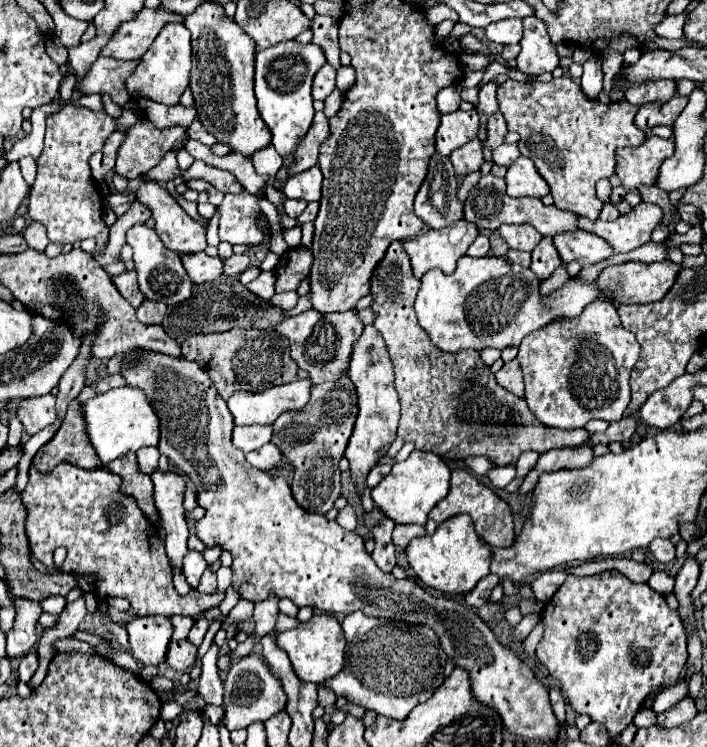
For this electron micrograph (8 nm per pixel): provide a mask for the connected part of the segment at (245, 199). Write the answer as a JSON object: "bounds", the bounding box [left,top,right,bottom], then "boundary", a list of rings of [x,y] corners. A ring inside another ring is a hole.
{"bounds":[220,192,264,244],"boundary":[[[248,192],[242,194],[225,194],[220,210],[220,240],[230,244],[260,244],[264,240],[262,230],[256,226],[256,216],[260,212],[258,208],[258,196],[252,196]]]}

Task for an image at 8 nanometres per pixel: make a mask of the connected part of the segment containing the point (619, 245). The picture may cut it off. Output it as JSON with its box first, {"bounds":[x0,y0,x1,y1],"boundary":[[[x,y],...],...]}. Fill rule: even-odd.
{"bounds":[578,202,664,252],"boundary":[[[640,202],[638,206],[632,206],[628,214],[618,216],[618,220],[614,222],[590,222],[586,218],[580,218],[578,228],[602,236],[614,248],[614,252],[632,252],[650,242],[650,236],[654,228],[662,222],[662,218],[664,212],[660,206]]]}

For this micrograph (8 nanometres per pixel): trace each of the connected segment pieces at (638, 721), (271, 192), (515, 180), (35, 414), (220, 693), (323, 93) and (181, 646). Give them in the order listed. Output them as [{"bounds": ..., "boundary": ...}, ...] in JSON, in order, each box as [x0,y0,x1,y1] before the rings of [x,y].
[{"bounds":[633,707,657,728],"boundary":[[[643,707],[640,709],[638,714],[633,719],[634,724],[638,728],[648,728],[655,725],[657,714],[652,710],[652,708]]]},{"bounds":[265,177,286,204],"boundary":[[[270,177],[266,182],[265,195],[268,200],[273,204],[283,204],[286,197],[283,192],[276,190],[273,186],[275,181],[274,177]]]},{"bounds":[506,156,550,198],"boundary":[[[520,156],[508,168],[506,184],[508,184],[508,194],[514,196],[514,198],[522,198],[522,196],[542,198],[542,196],[550,194],[550,186],[538,174],[534,162],[530,158],[526,158],[526,156]]]},{"bounds":[16,396,56,436],"boundary":[[[38,396],[38,398],[26,398],[20,400],[16,416],[20,418],[24,432],[28,436],[38,434],[44,426],[52,424],[56,420],[56,410],[54,410],[54,396]]]},{"bounds":[198,644,224,706],"boundary":[[[212,644],[206,656],[202,658],[202,674],[198,680],[198,692],[206,700],[206,704],[220,706],[224,700],[224,686],[218,674],[216,660],[218,660],[218,646]]]},{"bounds":[314,64,336,100],"boundary":[[[330,64],[322,66],[322,72],[314,78],[314,100],[324,100],[336,90],[336,70]]]},{"bounds":[166,640,198,672],"boundary":[[[188,640],[172,642],[172,644],[168,646],[166,664],[168,664],[170,668],[174,668],[174,670],[184,672],[184,670],[188,670],[188,668],[194,664],[194,660],[196,660],[196,650],[198,650],[198,648],[196,648],[194,644],[190,644]]]}]

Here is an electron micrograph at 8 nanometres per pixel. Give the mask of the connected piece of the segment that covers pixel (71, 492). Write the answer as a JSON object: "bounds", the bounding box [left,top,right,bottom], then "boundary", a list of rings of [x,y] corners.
{"bounds":[22,464,216,618],"boundary":[[[58,464],[52,472],[42,474],[32,466],[28,486],[22,492],[22,502],[26,504],[26,510],[28,510],[26,534],[30,540],[32,556],[40,560],[48,570],[52,570],[56,568],[52,554],[58,546],[64,546],[68,550],[68,556],[64,564],[58,566],[60,572],[68,572],[74,576],[88,576],[90,582],[94,584],[94,594],[98,600],[106,600],[114,596],[126,598],[130,600],[134,614],[162,614],[166,618],[172,618],[176,614],[200,616],[206,610],[214,608],[216,600],[212,594],[200,594],[192,590],[190,594],[180,596],[174,590],[172,568],[164,552],[164,546],[158,538],[158,530],[146,520],[136,500],[120,492],[120,484],[122,484],[122,478],[118,474],[108,472],[106,468],[84,470],[74,464]]]}

